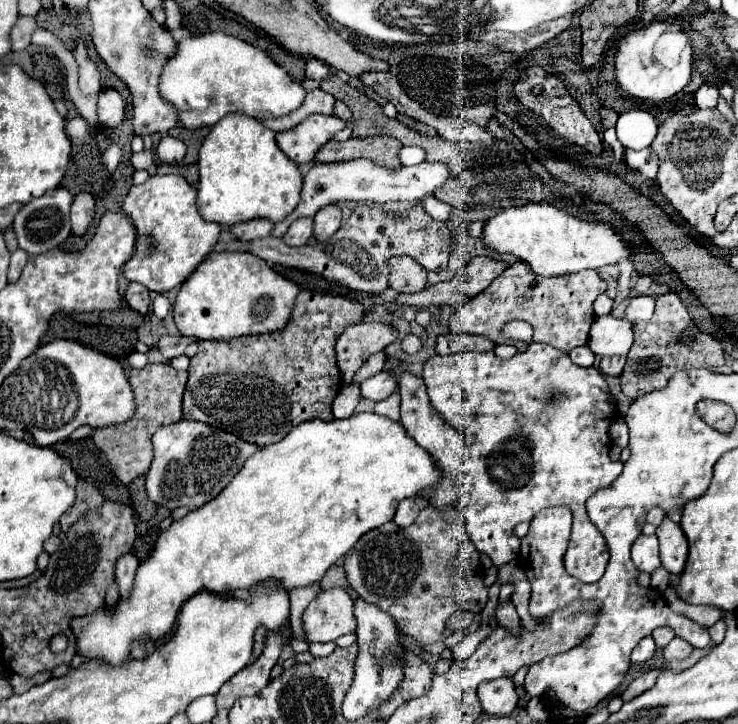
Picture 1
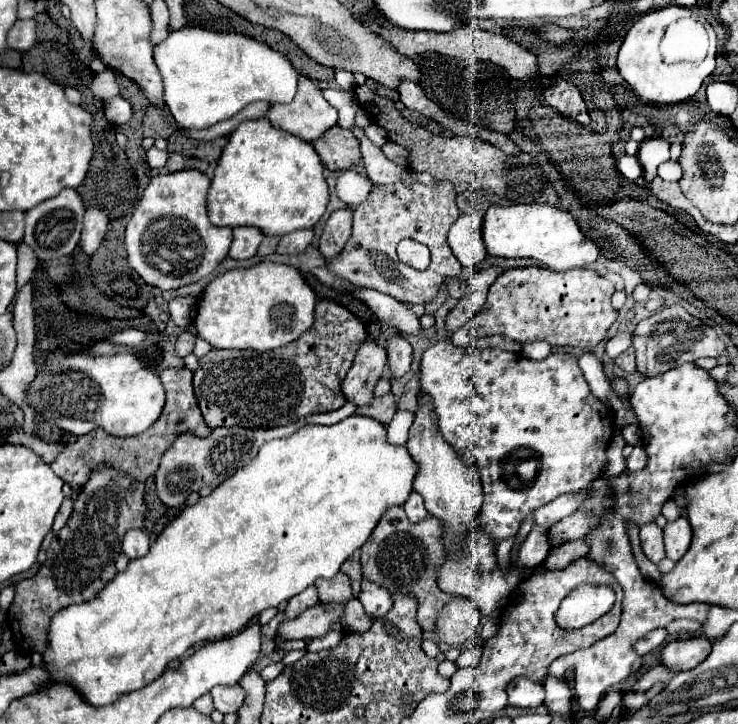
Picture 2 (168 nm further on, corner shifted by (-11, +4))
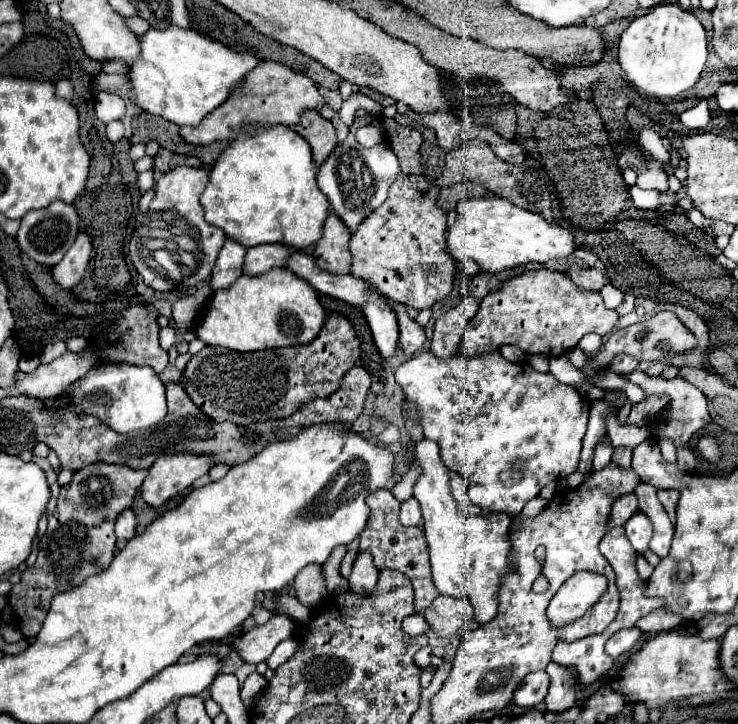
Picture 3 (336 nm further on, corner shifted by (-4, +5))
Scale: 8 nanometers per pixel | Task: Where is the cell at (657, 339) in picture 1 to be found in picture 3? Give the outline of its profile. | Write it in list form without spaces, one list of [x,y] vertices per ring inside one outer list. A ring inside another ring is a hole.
[[[658,312],[656,316],[652,316],[652,318],[648,318],[648,320],[640,322],[640,324],[632,324],[628,328],[616,330],[606,340],[606,344],[602,346],[602,350],[594,358],[588,360],[588,364],[582,368],[582,372],[586,376],[594,376],[594,374],[598,374],[598,370],[604,370],[604,367],[619,354],[630,354],[638,362],[656,362],[660,358],[668,358],[668,356],[674,356],[674,354],[682,354],[688,348],[692,348],[694,344],[696,344],[694,334],[684,328],[684,324],[676,318],[676,314],[672,314],[672,312]]]

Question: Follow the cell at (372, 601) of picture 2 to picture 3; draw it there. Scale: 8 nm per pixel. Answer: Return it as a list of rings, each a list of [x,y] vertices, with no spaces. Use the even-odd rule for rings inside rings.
[[[360,552],[356,556],[356,562],[352,566],[352,574],[350,574],[348,582],[350,582],[352,592],[356,592],[360,596],[372,594],[372,590],[376,588],[376,582],[378,582],[378,570],[368,552]]]

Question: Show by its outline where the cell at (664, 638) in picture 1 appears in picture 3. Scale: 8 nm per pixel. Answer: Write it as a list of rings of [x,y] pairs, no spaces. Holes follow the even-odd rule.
[[[656,610],[644,618],[640,618],[640,622],[636,624],[638,630],[642,632],[650,632],[650,634],[658,634],[658,632],[670,632],[680,624],[680,616],[672,616],[672,612],[666,610]]]

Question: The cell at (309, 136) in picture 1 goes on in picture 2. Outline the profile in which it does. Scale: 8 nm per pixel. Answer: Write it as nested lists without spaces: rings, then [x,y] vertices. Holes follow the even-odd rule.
[[[307,77],[299,79],[299,89],[289,105],[271,105],[267,119],[307,143],[321,139],[325,131],[337,125],[337,109],[329,105],[317,83]]]

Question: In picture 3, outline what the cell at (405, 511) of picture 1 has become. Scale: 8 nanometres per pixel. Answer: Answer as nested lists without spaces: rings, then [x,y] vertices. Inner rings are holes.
[[[410,498],[410,500],[402,502],[400,522],[404,526],[418,526],[422,522],[422,510],[420,510],[420,502],[416,502],[416,498]]]

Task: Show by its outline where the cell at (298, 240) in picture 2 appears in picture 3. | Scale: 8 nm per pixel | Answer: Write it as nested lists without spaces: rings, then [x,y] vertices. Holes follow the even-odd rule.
[[[264,244],[248,248],[248,254],[244,256],[244,274],[246,276],[260,276],[266,274],[272,268],[284,266],[286,258],[292,254],[290,248],[280,244]]]

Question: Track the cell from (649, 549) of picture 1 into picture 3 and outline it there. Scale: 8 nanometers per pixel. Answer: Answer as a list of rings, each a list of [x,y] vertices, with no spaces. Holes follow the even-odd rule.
[[[636,512],[626,524],[626,536],[632,542],[632,546],[636,548],[636,552],[644,552],[648,550],[648,542],[652,538],[652,522],[644,512]]]

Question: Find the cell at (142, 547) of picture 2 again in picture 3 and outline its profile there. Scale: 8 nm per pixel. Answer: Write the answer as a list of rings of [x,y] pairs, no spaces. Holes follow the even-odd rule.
[[[128,508],[120,512],[120,518],[116,518],[116,536],[130,540],[134,534],[136,534],[136,518],[134,512]]]

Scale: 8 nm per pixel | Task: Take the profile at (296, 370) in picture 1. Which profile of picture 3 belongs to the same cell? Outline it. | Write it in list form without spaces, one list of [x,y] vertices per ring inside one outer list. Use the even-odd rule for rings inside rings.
[[[332,314],[324,324],[318,338],[306,346],[290,346],[290,348],[274,348],[274,350],[260,350],[260,352],[232,352],[220,346],[204,346],[198,354],[184,368],[182,386],[192,398],[196,406],[204,414],[208,414],[216,422],[234,422],[240,426],[266,422],[270,418],[288,418],[292,416],[302,404],[312,398],[326,398],[334,394],[340,386],[342,376],[358,362],[360,358],[360,340],[354,334],[352,324]]]

